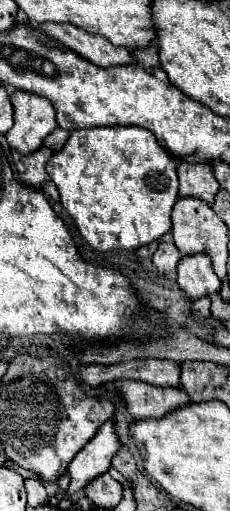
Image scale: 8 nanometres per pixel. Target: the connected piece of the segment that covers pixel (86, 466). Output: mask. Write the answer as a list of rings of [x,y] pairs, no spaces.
[[[110,420],[108,424],[104,424],[104,428],[100,428],[100,432],[90,440],[90,444],[86,444],[80,450],[80,454],[76,454],[76,458],[68,466],[68,474],[70,474],[68,490],[72,494],[80,492],[94,478],[106,474],[110,468],[110,460],[118,452],[118,448],[120,448],[120,444],[114,434],[112,420]]]

